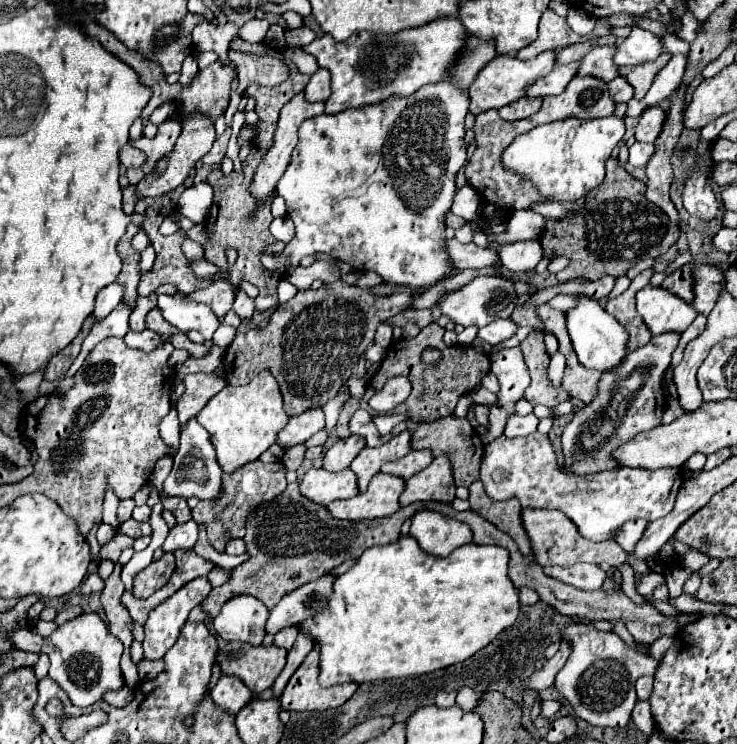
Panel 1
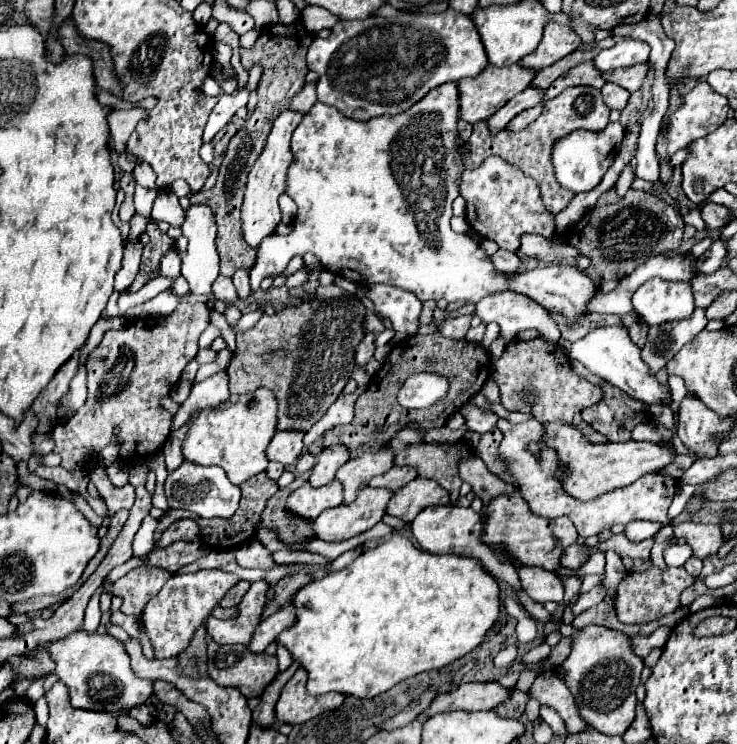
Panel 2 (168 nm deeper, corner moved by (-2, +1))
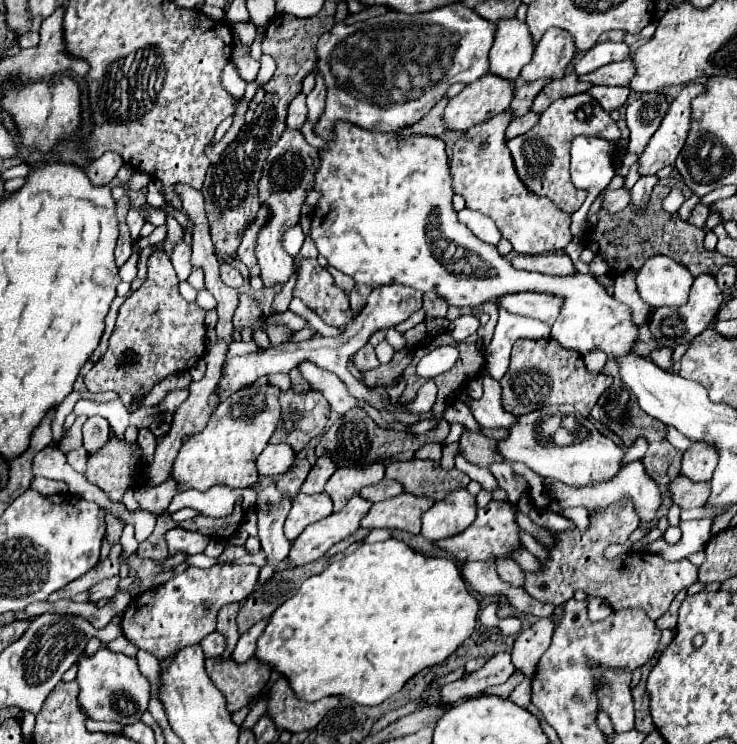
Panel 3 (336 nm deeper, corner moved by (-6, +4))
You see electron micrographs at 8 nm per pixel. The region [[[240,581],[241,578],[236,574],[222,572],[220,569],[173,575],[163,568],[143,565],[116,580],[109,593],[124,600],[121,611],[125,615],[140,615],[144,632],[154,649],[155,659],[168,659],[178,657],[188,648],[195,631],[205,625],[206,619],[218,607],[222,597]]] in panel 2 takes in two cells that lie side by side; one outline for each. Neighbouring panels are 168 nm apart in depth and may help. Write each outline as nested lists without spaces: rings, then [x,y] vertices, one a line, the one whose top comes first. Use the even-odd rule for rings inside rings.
[[[148,565],[134,568],[111,586],[111,596],[120,596],[124,600],[121,611],[125,615],[142,615],[146,603],[158,594],[173,574],[163,568]]]
[[[203,569],[196,573],[174,574],[158,594],[150,598],[140,615],[144,632],[152,644],[155,659],[178,657],[188,648],[195,631],[205,625],[206,619],[218,607],[222,597],[238,582],[236,574],[220,569]]]

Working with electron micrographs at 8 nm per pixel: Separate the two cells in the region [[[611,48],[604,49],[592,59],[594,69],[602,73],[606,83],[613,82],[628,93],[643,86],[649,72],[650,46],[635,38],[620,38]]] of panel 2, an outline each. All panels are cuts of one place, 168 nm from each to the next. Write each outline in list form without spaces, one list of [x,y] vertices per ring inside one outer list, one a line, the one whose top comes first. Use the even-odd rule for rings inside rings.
[[[620,38],[611,48],[604,49],[592,59],[594,69],[600,72],[647,63],[650,46],[635,38]]]
[[[640,63],[634,64],[634,66],[616,68],[615,70],[608,70],[601,73],[606,83],[613,82],[614,85],[626,89],[628,93],[633,93],[643,86],[648,72],[649,64]]]

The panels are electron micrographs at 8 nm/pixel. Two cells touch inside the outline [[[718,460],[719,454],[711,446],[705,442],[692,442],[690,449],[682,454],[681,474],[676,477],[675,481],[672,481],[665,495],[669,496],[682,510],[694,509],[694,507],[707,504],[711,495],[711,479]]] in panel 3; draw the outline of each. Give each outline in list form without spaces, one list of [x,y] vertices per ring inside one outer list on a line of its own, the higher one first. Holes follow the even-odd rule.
[[[692,442],[690,449],[682,454],[681,474],[692,481],[712,479],[719,454],[705,442]]]
[[[680,474],[675,481],[672,481],[665,495],[669,496],[682,510],[694,509],[707,504],[711,495],[711,480],[692,481],[689,477]]]

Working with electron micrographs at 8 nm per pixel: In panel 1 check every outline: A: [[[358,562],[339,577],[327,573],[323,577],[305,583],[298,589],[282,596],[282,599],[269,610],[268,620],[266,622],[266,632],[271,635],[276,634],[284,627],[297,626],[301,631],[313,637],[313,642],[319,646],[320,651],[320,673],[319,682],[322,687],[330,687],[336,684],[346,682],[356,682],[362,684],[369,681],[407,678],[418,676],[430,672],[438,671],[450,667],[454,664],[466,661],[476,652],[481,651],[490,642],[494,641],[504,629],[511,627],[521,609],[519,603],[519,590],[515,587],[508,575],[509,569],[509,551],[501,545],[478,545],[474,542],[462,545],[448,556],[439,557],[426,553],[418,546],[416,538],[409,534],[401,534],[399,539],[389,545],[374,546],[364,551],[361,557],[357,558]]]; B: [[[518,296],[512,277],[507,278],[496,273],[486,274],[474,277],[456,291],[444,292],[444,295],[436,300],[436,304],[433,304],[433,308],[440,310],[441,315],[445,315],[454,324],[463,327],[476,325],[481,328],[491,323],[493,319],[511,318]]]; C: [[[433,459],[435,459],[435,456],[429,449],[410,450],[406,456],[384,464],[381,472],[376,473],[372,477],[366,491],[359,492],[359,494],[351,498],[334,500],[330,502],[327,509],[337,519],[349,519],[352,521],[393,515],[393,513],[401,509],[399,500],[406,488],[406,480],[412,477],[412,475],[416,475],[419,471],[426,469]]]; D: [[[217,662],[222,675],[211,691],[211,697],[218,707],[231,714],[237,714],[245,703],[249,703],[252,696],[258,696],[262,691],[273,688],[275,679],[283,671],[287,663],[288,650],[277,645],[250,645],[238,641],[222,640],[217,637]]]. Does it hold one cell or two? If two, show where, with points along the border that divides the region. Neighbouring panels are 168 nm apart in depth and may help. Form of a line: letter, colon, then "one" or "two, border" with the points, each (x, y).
A: two, border (338, 577), (333, 582), (333, 591), (323, 609), (313, 617), (308, 617), (297, 626)
B: one
C: two, border (381, 472), (396, 474), (405, 480)
D: two, border (222, 674), (235, 674), (253, 695)

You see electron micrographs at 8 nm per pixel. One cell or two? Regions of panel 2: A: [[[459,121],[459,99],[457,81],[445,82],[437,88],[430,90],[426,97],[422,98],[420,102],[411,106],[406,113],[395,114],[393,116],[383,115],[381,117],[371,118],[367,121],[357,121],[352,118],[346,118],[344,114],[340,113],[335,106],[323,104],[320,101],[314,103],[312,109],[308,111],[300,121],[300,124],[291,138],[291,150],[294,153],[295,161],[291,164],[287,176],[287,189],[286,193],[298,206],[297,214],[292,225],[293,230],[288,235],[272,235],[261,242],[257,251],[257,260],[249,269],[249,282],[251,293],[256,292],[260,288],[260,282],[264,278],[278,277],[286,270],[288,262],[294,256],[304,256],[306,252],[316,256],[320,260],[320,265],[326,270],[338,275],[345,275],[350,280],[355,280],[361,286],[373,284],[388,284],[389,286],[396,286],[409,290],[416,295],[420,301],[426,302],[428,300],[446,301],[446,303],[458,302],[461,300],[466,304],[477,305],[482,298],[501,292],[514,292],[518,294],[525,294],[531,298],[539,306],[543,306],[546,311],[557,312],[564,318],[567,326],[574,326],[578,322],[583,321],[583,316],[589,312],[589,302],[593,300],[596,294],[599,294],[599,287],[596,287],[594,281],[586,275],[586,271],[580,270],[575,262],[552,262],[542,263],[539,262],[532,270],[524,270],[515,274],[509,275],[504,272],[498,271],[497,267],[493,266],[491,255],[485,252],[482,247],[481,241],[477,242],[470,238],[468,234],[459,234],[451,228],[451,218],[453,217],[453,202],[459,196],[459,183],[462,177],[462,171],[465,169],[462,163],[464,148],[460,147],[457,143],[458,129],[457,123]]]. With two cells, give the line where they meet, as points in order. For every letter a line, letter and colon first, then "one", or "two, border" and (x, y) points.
A: one

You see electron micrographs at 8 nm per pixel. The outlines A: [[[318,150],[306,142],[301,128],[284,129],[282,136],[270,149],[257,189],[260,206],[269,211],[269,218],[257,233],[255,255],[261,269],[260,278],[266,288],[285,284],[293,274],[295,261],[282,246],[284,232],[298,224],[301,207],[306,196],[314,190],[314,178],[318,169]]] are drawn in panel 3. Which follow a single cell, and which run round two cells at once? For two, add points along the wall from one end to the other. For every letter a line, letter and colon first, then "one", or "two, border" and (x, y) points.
A: one

